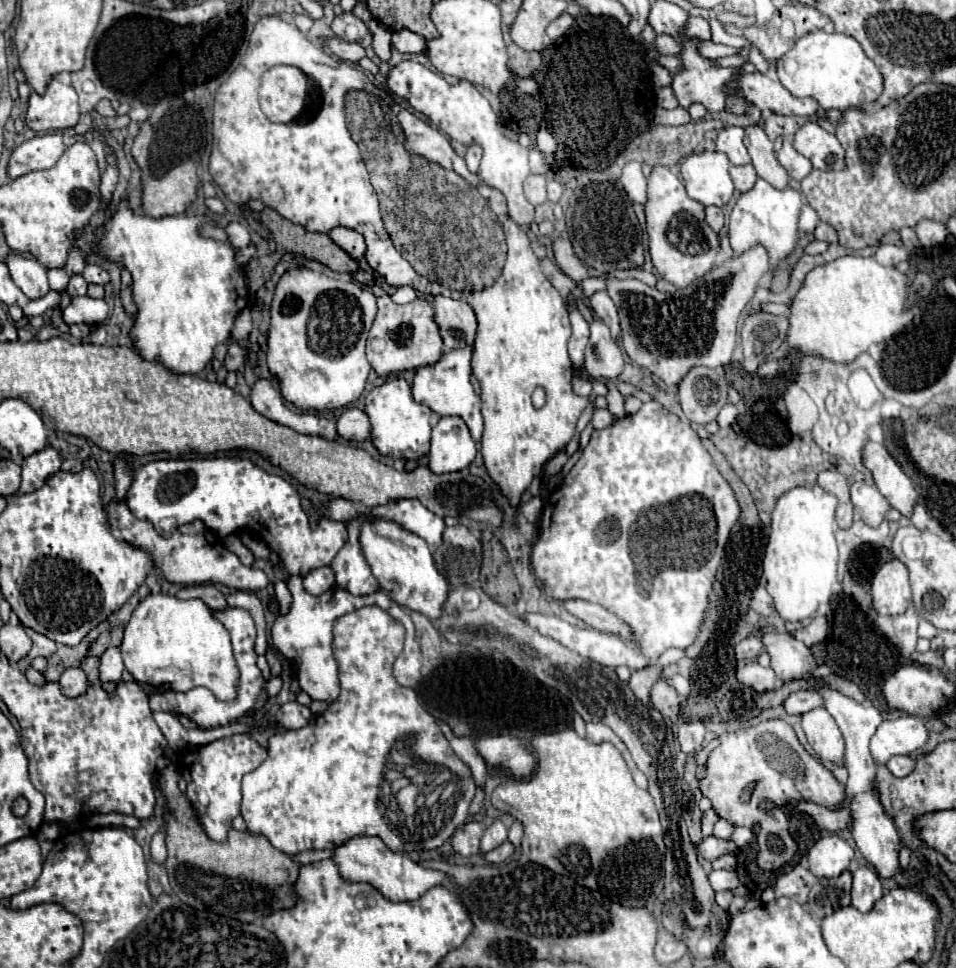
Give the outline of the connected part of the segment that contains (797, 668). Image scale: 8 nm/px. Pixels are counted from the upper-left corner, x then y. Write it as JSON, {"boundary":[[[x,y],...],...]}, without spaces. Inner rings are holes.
{"boundary":[[[769,627],[763,633],[763,643],[771,655],[771,667],[785,681],[801,679],[809,669],[817,667],[811,649],[789,633],[777,633]]]}

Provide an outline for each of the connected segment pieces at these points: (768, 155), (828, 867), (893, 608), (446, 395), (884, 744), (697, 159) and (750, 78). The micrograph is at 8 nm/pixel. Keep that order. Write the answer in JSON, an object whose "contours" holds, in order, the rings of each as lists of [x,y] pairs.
{"contours":[[[[747,125],[745,127],[745,147],[751,155],[753,167],[759,177],[769,181],[773,187],[785,187],[789,183],[789,175],[777,161],[773,153],[773,143],[769,137],[765,137],[765,129],[759,125]]],[[[827,835],[819,839],[809,851],[809,867],[817,877],[839,877],[849,869],[853,859],[853,847],[839,835]]],[[[891,559],[881,565],[871,583],[873,607],[881,615],[899,615],[911,603],[909,573],[903,561]]],[[[461,347],[461,349],[451,349],[447,351],[437,365],[423,365],[421,369],[415,371],[415,379],[411,385],[413,399],[425,407],[429,407],[437,417],[449,417],[449,415],[459,415],[469,431],[471,437],[479,443],[481,433],[483,433],[483,417],[481,417],[481,401],[479,395],[475,395],[469,377],[471,377],[471,347]]],[[[905,715],[893,721],[883,721],[877,727],[871,739],[871,755],[877,763],[887,763],[893,755],[915,753],[925,747],[927,741],[929,729],[925,727],[925,719]]],[[[695,153],[681,165],[687,195],[709,207],[723,207],[733,197],[733,181],[727,173],[729,159],[723,153]]],[[[745,73],[741,79],[743,95],[749,103],[759,107],[763,113],[781,113],[781,115],[799,115],[799,117],[813,117],[819,109],[817,101],[811,97],[799,99],[793,97],[777,79],[757,73]]]]}

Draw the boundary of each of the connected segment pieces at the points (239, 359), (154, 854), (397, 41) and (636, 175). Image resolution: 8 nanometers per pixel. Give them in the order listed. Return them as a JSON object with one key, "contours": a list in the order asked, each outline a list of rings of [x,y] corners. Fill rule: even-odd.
{"contours":[[[[229,339],[227,341],[227,357],[225,357],[225,367],[229,371],[237,371],[245,361],[245,351],[243,347],[235,341],[235,339]]],[[[159,829],[159,833],[153,835],[153,841],[151,841],[151,859],[155,863],[165,863],[165,857],[167,857],[167,849],[165,849],[165,831]]],[[[409,29],[393,31],[391,43],[401,53],[427,53],[427,39]]],[[[635,161],[627,163],[623,167],[621,183],[623,183],[623,189],[627,191],[627,195],[633,203],[645,203],[647,201],[647,179],[641,171],[641,163],[635,163]]]]}

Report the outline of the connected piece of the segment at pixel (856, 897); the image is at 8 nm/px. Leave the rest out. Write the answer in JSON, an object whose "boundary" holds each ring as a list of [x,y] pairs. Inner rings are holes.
{"boundary":[[[867,865],[857,867],[853,871],[853,889],[851,889],[853,907],[867,913],[873,909],[875,901],[881,895],[883,895],[883,887],[881,887],[881,879],[879,879],[877,871]]]}

